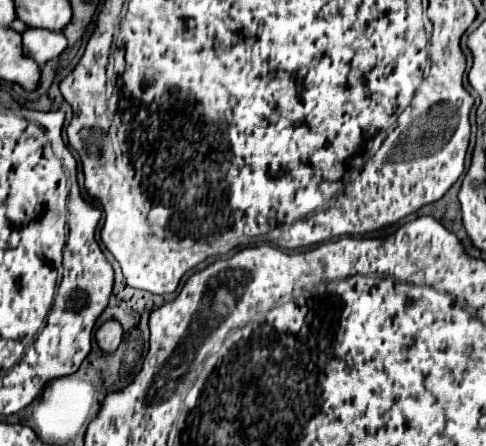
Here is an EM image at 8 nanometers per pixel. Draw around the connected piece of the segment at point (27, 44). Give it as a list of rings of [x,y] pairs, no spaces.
[[[26,29],[22,33],[24,51],[28,57],[32,57],[38,65],[44,65],[46,61],[58,57],[66,49],[66,37],[58,31],[48,29]]]

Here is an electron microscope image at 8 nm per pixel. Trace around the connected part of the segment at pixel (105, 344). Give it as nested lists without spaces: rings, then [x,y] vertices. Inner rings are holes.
[[[108,319],[96,329],[94,337],[104,351],[114,351],[122,339],[122,325],[116,319]]]

